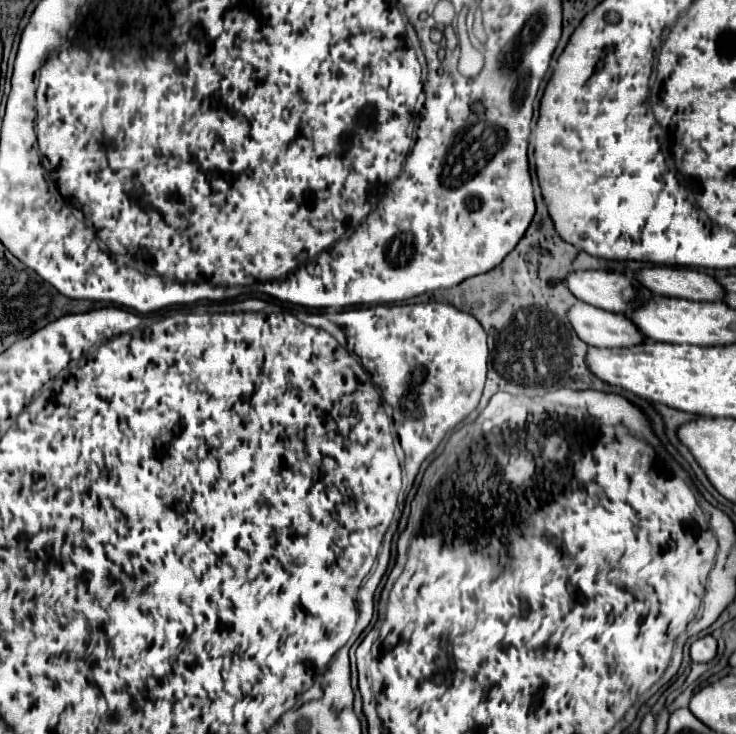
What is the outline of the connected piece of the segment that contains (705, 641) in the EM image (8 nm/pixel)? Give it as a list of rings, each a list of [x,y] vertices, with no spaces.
[[[712,636],[698,638],[690,646],[690,658],[694,662],[710,662],[716,656],[716,640]]]

